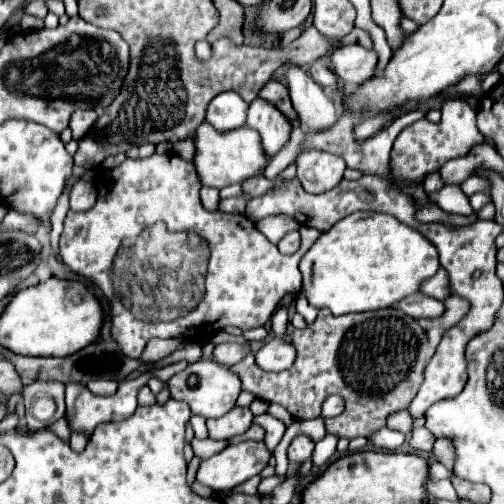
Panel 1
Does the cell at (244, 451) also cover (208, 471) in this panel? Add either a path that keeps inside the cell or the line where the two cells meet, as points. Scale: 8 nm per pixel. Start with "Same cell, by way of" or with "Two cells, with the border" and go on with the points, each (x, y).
Same cell, by way of (231, 469)

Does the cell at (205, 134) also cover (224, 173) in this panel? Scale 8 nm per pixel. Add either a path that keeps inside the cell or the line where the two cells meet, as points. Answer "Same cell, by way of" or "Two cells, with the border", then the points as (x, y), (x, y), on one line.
Same cell, by way of (225, 169)

